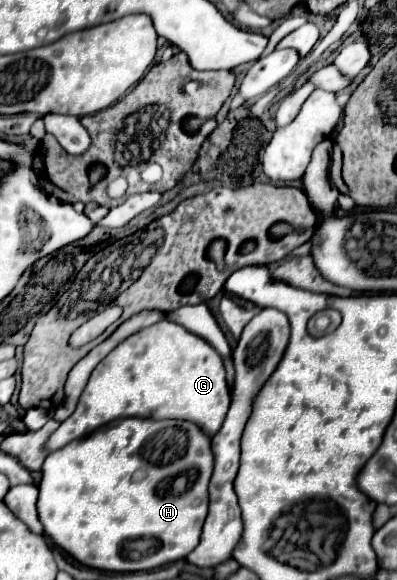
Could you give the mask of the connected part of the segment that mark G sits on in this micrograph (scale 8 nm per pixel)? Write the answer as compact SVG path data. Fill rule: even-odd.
M160 320L150 328L144 328L124 342L120 342L92 372L78 408L74 414L60 424L60 428L50 436L48 440L48 452L58 450L66 446L72 440L84 438L98 430L100 426L116 420L116 418L126 418L126 416L148 416L154 420L166 420L166 418L176 418L176 420L190 420L196 422L204 434L210 438L220 430L220 424L224 424L224 414L228 414L230 406L230 390L226 384L226 370L222 366L220 354L200 336L184 330L184 326L170 322L170 320Z

